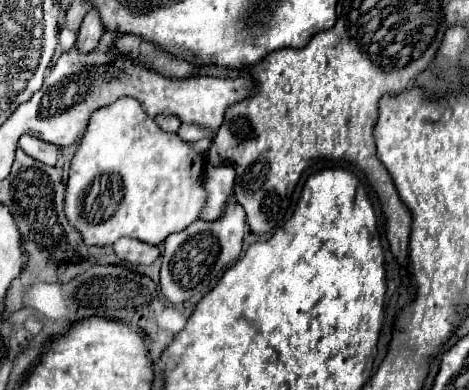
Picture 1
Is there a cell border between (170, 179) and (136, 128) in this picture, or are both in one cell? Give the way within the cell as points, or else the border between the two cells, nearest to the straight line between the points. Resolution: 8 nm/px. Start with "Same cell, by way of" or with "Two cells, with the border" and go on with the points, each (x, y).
Same cell, by way of (167, 147)

